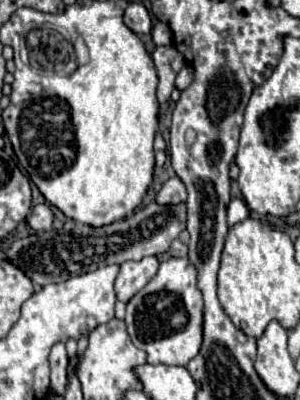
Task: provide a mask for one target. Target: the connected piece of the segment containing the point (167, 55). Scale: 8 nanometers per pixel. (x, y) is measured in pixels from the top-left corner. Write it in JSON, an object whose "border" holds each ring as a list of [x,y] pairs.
{"border":[[[157,46],[151,54],[155,68],[157,68],[157,76],[159,76],[159,86],[157,86],[157,98],[159,104],[165,106],[169,102],[169,96],[175,88],[175,78],[179,74],[179,70],[185,64],[185,58],[173,50],[173,46]]]}

